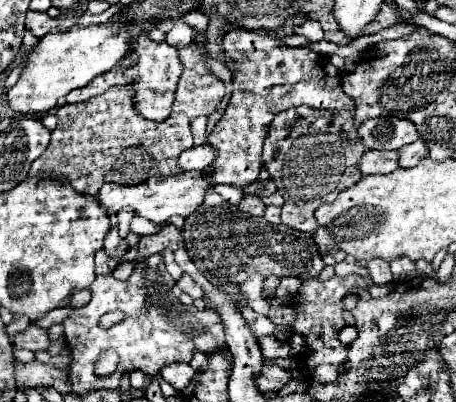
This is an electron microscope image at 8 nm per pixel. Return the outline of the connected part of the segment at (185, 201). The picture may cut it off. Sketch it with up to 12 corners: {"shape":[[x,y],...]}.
{"shape":[[202,172],[106,182],[94,198],[104,210],[132,208],[156,224],[190,216],[210,182]]}

